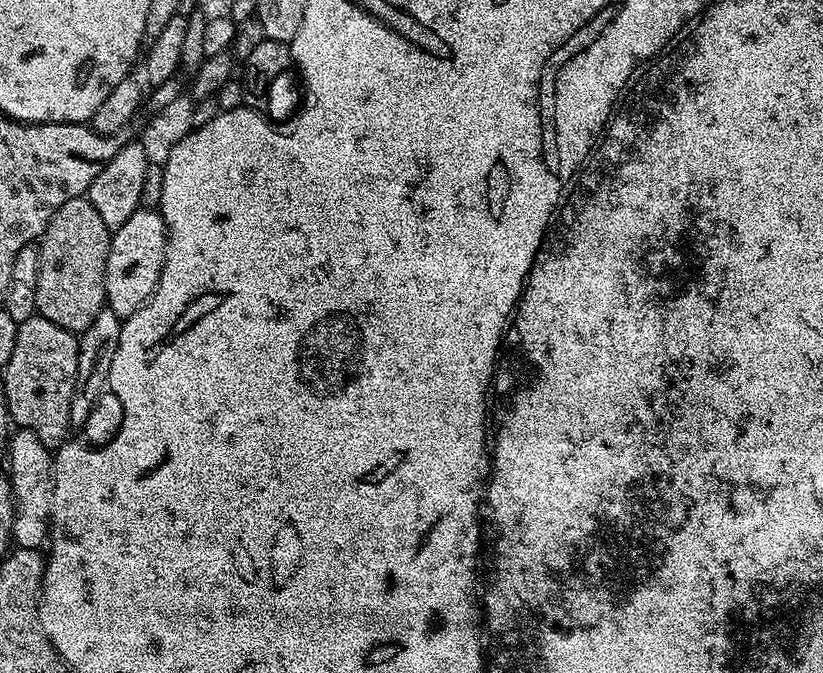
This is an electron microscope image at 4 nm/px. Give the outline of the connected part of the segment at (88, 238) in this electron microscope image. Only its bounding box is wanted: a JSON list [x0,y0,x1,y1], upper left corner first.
[37,195,112,334]

